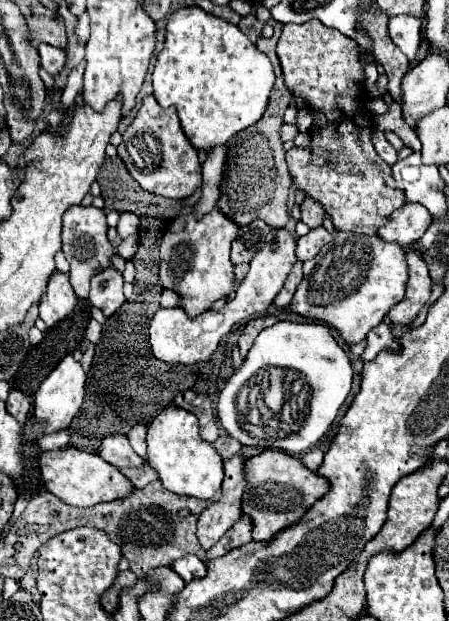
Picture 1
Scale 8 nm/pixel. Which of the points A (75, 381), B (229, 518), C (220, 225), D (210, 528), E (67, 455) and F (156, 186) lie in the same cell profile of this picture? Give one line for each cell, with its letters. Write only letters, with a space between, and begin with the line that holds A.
A
B D
C
E
F

